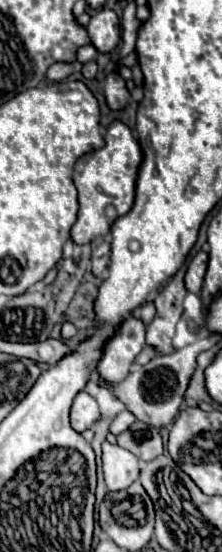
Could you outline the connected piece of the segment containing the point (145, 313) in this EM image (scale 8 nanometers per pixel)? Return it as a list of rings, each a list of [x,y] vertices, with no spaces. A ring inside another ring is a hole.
[[[147,301],[134,311],[134,314],[137,314],[137,317],[139,317],[146,325],[153,320],[155,313],[156,308],[153,301]]]

